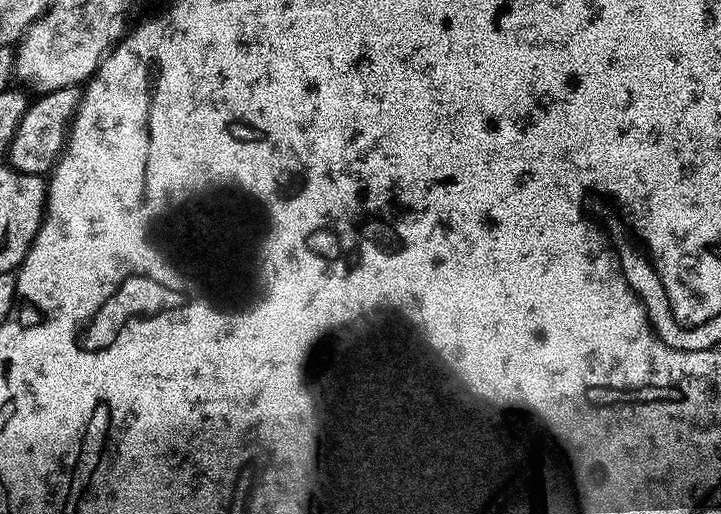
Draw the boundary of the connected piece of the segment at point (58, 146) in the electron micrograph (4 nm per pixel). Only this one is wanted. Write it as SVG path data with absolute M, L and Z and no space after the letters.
M59 88L37 95L35 99L29 103L22 122L18 122L18 130L8 148L6 160L18 172L44 176L52 170L64 150L72 118L80 105L80 92L76 88Z

